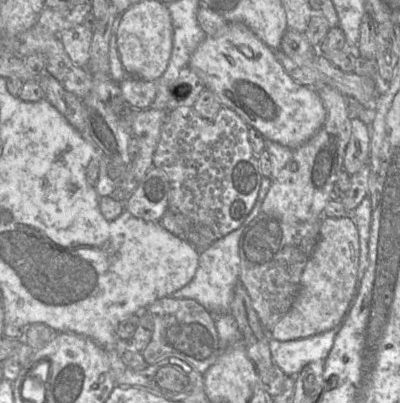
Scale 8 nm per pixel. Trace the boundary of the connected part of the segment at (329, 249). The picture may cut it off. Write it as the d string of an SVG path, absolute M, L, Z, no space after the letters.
M322 216L317 244L303 270L300 289L290 310L268 332L278 341L307 338L342 324L353 299L359 264L359 233L349 216Z

